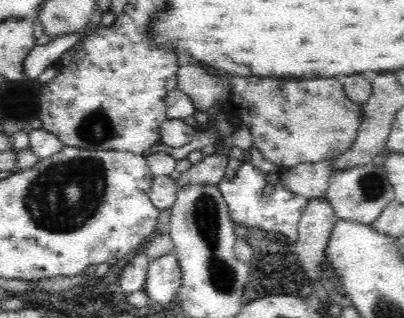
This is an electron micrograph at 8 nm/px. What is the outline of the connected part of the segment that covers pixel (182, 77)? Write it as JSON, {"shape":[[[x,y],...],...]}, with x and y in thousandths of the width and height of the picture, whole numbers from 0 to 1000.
{"shape":[[[510,204],[446,208],[438,226],[438,280],[458,289],[483,327],[485,346],[512,352],[537,321],[564,368],[594,371],[619,406],[626,456],[653,484],[686,538],[723,528],[733,516],[790,513],[802,500],[832,500],[859,475],[881,440],[891,390],[901,377],[896,327],[871,321],[854,292],[844,242],[772,245],[738,258],[698,258],[634,239],[564,239],[525,233]]]}

